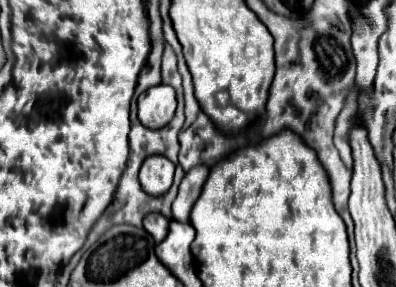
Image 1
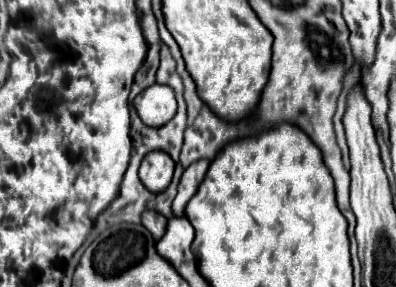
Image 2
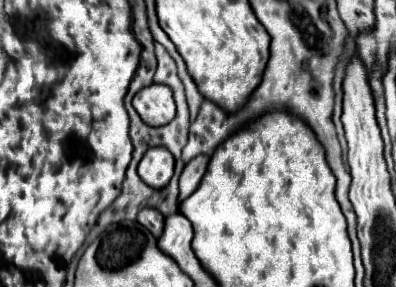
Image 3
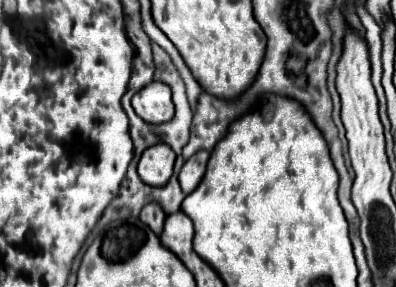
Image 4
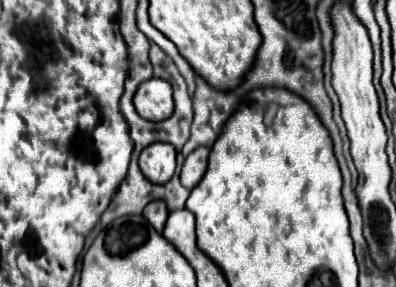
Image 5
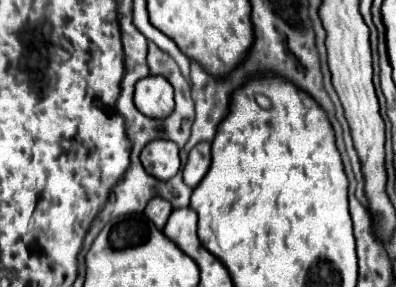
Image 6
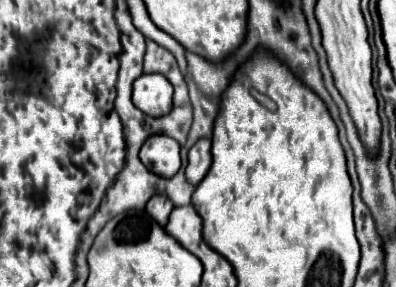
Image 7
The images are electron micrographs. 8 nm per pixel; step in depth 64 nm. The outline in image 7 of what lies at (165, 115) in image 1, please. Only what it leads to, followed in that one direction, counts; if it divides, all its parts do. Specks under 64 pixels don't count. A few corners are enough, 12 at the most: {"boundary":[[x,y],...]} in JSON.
{"boundary":[[162,74],[134,82],[134,104],[148,116],[172,110],[174,88]]}

